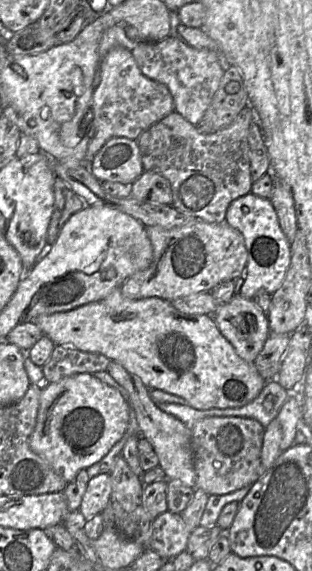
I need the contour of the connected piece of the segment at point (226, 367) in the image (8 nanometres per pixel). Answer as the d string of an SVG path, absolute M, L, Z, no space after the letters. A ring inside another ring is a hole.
M121 286L104 299L90 302L69 311L38 316L33 320L55 345L75 347L89 353L100 353L138 376L148 389L160 389L184 398L195 409L242 407L255 399L266 381L252 362L243 360L221 334L212 315L185 314L161 298L138 300L123 296Z

